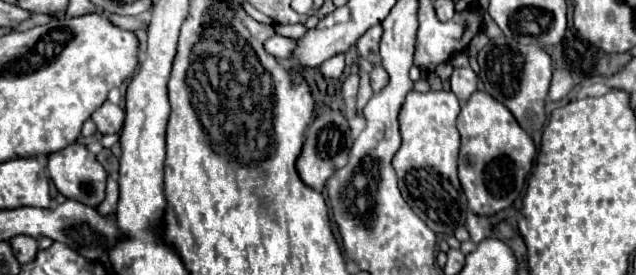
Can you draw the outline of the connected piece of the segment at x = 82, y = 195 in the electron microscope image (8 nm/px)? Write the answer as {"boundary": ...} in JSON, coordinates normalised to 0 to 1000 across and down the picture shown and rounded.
{"boundary":[[[112,524],[93,553],[77,560],[77,596],[74,596],[77,640],[83,655],[83,669],[90,676],[90,691],[108,720],[108,727],[121,727],[131,735],[137,749],[156,749],[165,720],[165,655],[168,655],[168,625],[165,611],[149,582],[149,567],[127,524]]]}

